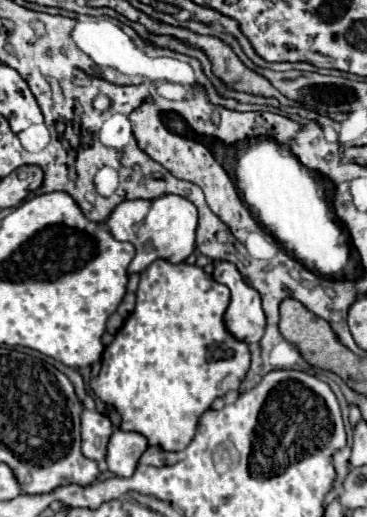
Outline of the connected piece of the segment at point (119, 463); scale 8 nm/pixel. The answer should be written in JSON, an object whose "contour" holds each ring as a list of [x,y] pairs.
{"contour":[[[116,429],[108,441],[106,467],[116,477],[132,477],[138,459],[148,449],[148,439],[136,431]]]}

